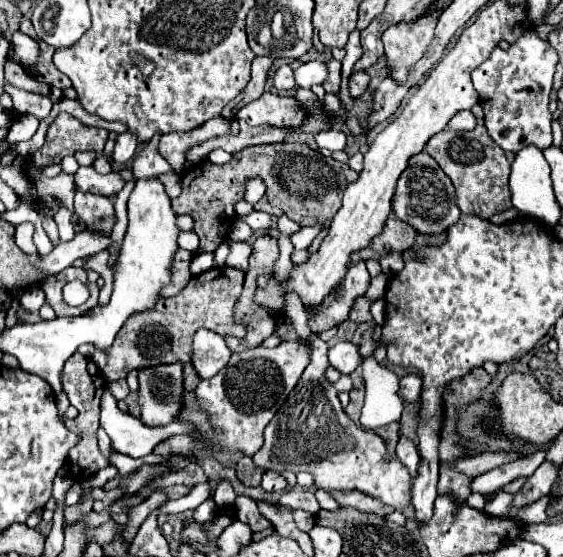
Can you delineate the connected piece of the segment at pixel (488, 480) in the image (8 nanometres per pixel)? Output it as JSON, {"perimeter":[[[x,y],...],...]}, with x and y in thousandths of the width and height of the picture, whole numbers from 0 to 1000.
{"perimeter":[[[950,811],[947,819],[890,833],[883,840],[840,858],[837,880],[865,890],[865,887],[886,880],[890,873],[897,873],[901,865],[908,865],[908,862],[915,862],[922,855],[943,855],[961,837],[964,826],[968,826],[968,811]]]}

